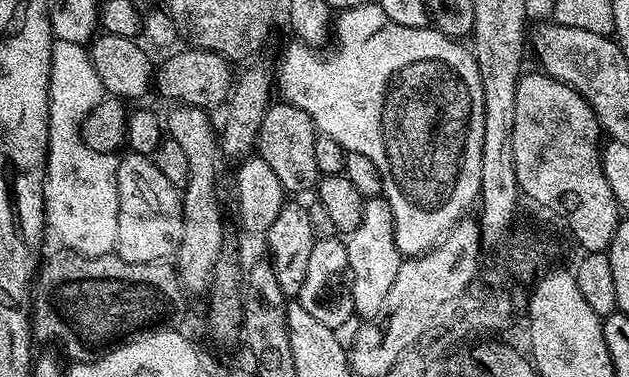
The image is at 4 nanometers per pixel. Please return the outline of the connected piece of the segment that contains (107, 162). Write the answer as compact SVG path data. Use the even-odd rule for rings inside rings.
M55 40L50 52L50 84L48 85L48 160L44 164L44 220L47 229L65 250L72 250L83 258L97 258L113 253L118 236L118 176L116 154L103 154L86 148L80 135L80 125L90 111L106 97L102 80L94 72L88 46L70 40Z

